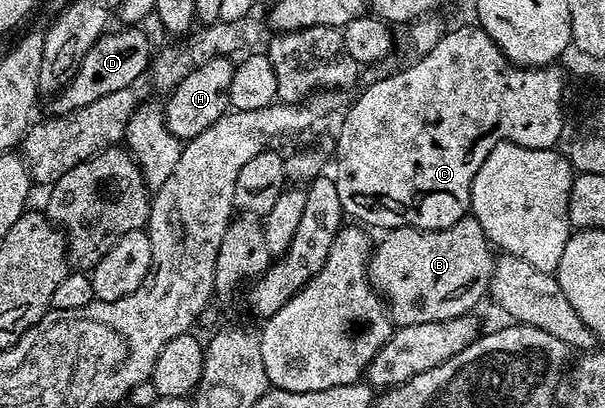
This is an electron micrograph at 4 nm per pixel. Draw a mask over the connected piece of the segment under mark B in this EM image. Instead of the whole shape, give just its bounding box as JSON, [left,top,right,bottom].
[368,217,496,327]

